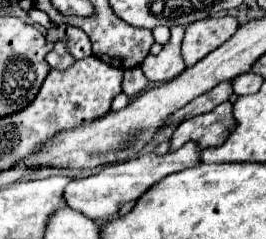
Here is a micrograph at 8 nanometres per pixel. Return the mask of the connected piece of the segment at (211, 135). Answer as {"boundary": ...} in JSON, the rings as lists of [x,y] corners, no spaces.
{"boundary":[[[231,102],[219,104],[219,108],[183,120],[169,140],[169,150],[181,148],[185,142],[195,142],[201,150],[221,146],[231,134]]]}

